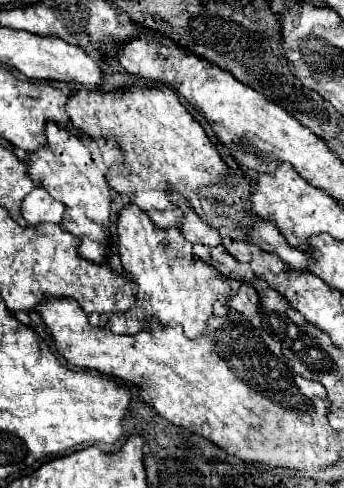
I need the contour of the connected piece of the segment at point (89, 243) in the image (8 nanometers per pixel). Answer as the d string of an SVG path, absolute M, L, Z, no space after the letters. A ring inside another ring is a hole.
M54 123L46 127L48 147L42 147L30 153L32 163L28 165L28 175L58 201L66 205L68 215L64 215L62 227L80 239L78 253L80 257L92 263L106 263L106 239L110 223L110 187L106 173L112 167L122 165L122 151L104 138L88 139L86 135L72 135Z

